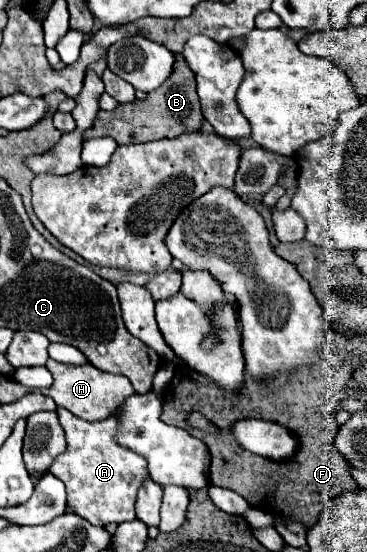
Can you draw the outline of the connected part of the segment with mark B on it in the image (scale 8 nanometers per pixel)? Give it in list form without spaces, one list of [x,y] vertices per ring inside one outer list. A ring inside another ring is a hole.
[[[177,56],[173,76],[169,76],[169,80],[165,80],[157,90],[147,94],[147,98],[143,100],[135,100],[133,104],[119,104],[119,108],[111,112],[99,110],[93,126],[85,130],[83,140],[109,136],[119,146],[123,146],[123,144],[141,144],[141,142],[163,140],[163,138],[177,138],[185,132],[197,132],[203,120],[205,118],[201,114],[193,72],[189,70],[183,56]]]

